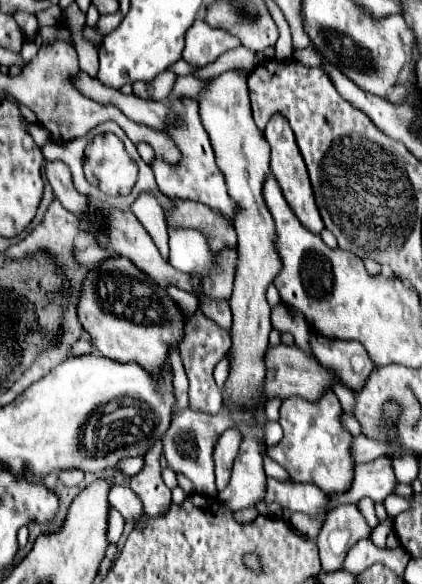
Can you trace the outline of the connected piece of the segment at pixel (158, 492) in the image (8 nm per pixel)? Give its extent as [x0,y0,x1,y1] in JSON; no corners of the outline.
[131,439,171,517]

